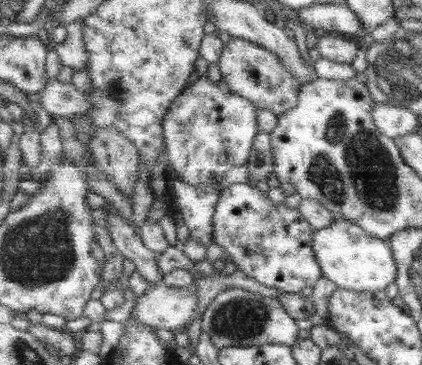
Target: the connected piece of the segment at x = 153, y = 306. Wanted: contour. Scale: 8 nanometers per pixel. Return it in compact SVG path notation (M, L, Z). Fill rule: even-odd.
M165 281L159 285L148 287L142 296L138 296L133 306L131 317L143 321L145 325L151 325L159 329L166 329L171 332L184 330L193 322L195 310L197 310L197 285L191 283L189 287L171 287Z

